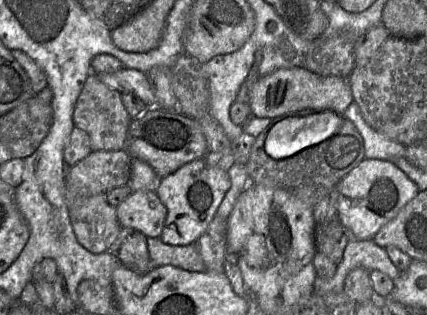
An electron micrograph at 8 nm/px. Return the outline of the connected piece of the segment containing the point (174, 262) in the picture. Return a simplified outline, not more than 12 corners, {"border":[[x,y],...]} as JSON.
{"border":[[147,237],[153,269],[173,266],[187,272],[206,271],[195,243],[163,244]]}

